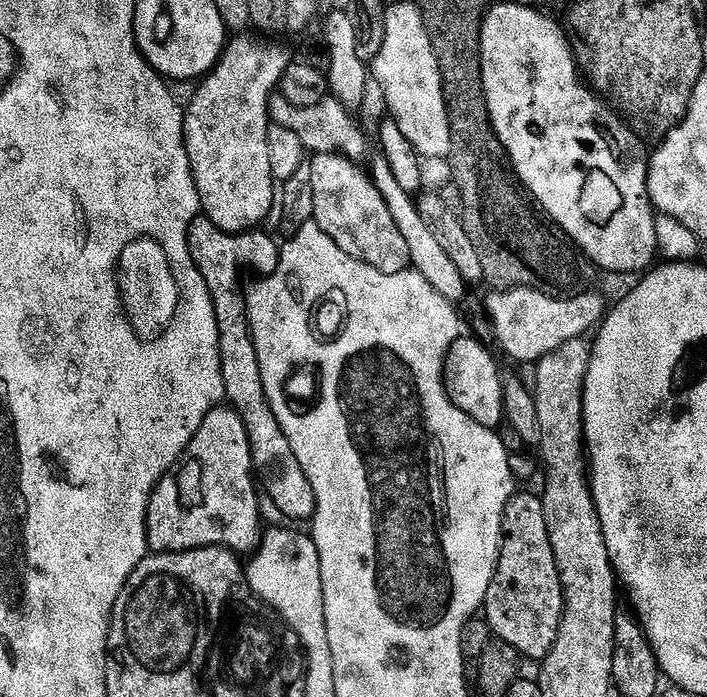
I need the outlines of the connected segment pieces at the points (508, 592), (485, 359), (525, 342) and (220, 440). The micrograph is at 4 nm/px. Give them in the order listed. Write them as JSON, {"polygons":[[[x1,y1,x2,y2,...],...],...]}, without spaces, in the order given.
{"polygons":[[[539,499,524,500,517,508,514,507,507,509,507,519,525,520,524,529,509,527,503,537,496,573,484,595,482,616,488,619,496,635,493,637,499,643,510,645,517,654,528,646,530,630,540,630,536,634,532,632,534,652,527,657,529,661,540,662,548,655,560,629,560,619,564,613,564,591,560,585,560,575]],[[468,334,461,335,460,339,449,346,448,355,444,357,442,379,448,399,471,420,495,430,505,423,502,375,487,350,478,341,471,340]],[[509,288,495,294,497,296,488,304,492,328,496,331,496,340,501,350,512,360,541,360,550,354,550,350,558,350,558,346,588,334,592,327,593,331,606,315,603,298,592,292,557,298,529,288]],[[217,406,213,408,210,415,202,422,202,426,196,432,196,437,188,443,188,448,178,463,165,474,160,483,152,489,152,495,148,501,148,519,146,527,148,529,148,546,153,553,158,552,185,552,191,548,205,548,215,544,227,546,237,554,244,554,247,548,255,549,261,539,260,532,260,508,256,505,256,488,252,485,254,481,254,469,252,467,252,448,248,445,248,435,246,434,244,423,237,412,231,406]]]}

